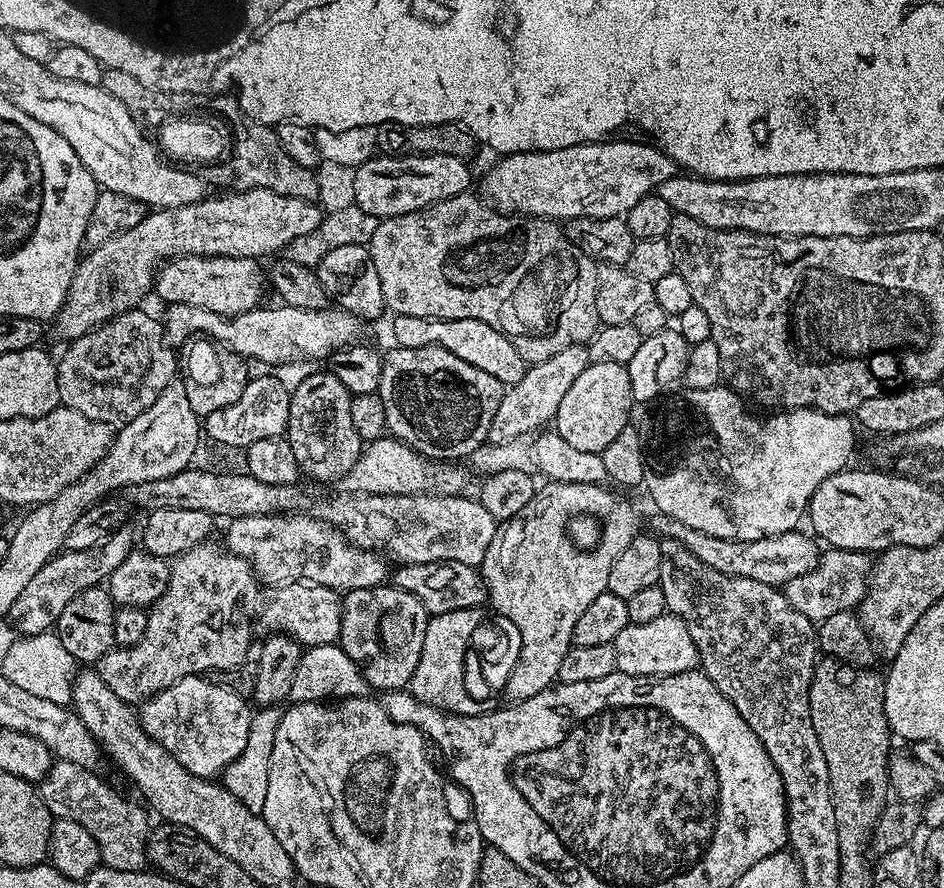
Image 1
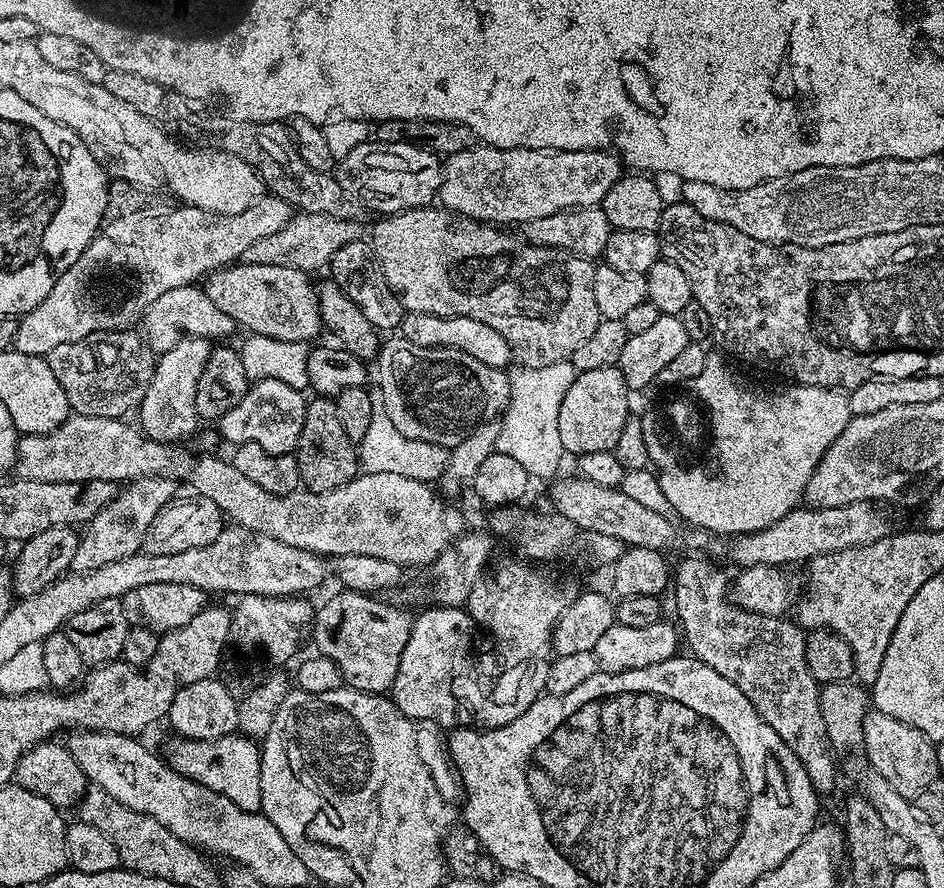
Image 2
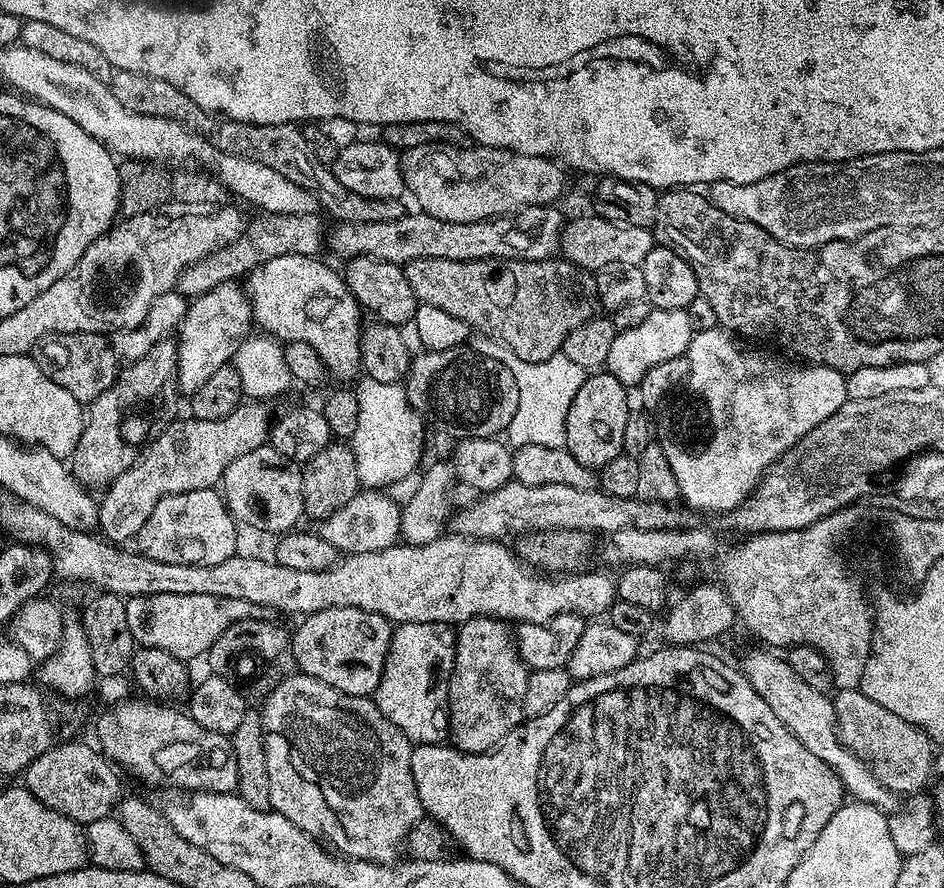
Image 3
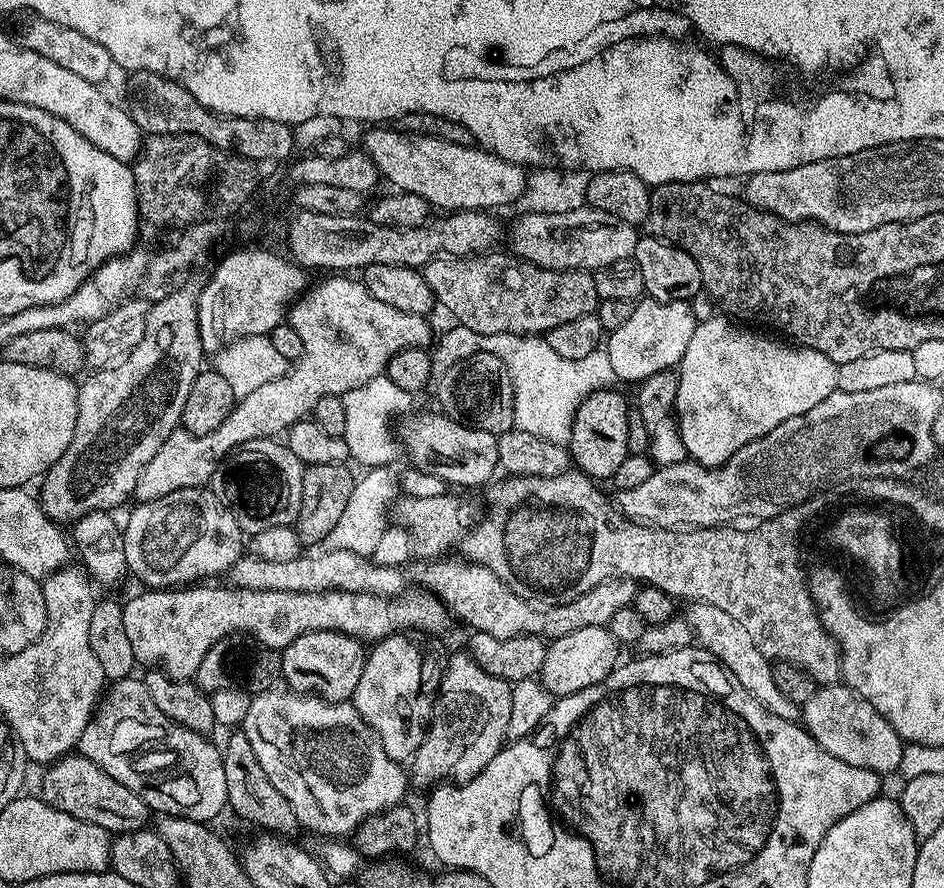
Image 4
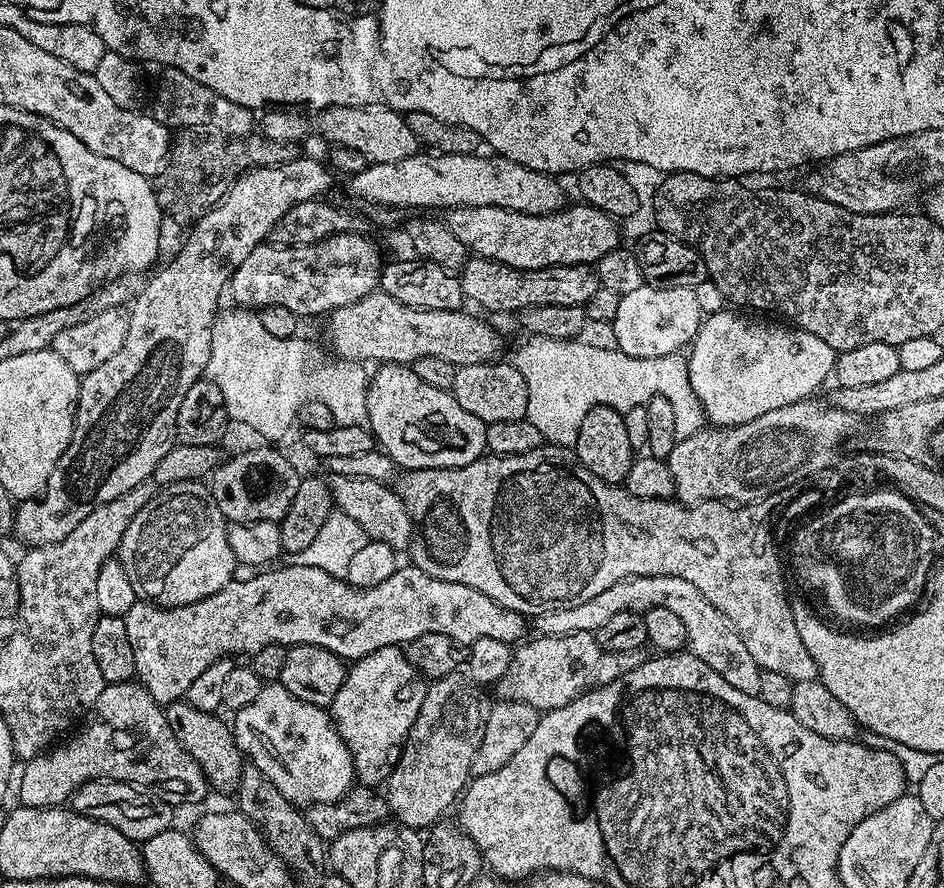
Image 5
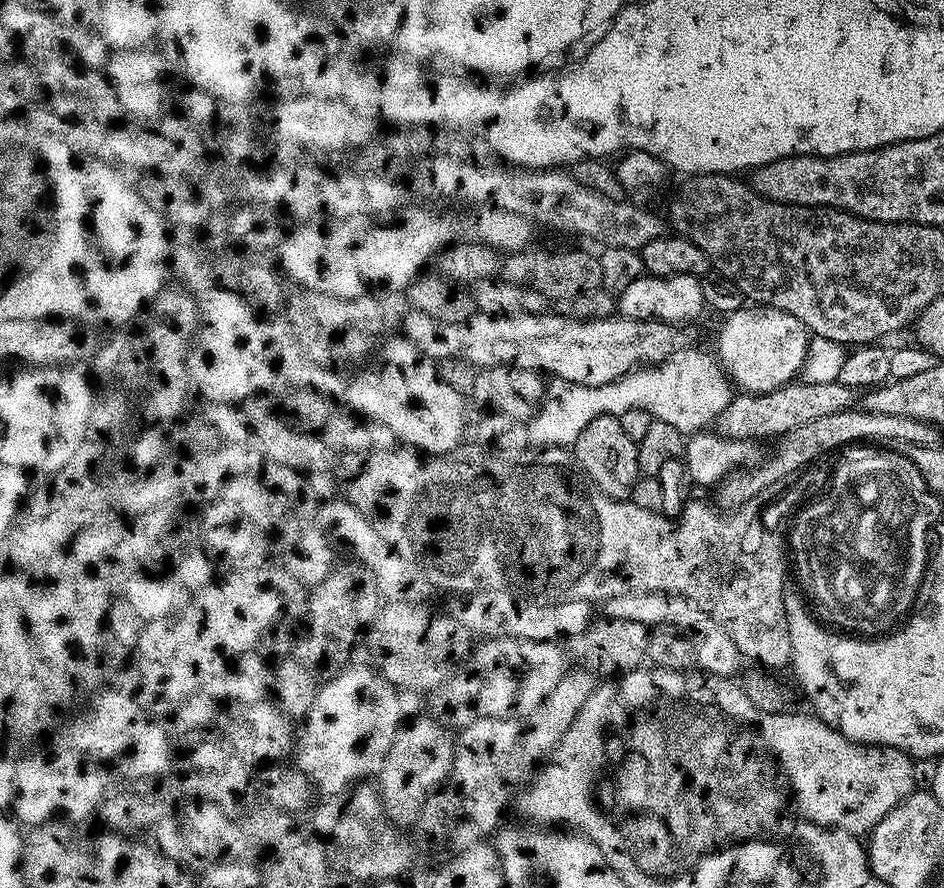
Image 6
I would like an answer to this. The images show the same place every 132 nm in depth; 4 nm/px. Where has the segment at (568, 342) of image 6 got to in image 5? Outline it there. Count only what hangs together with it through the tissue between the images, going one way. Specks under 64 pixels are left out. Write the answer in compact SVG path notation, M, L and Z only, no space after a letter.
M379 290L350 306L342 306L327 317L328 340L341 361L369 362L376 360L377 365L406 364L411 366L418 358L443 358L454 365L490 364L501 359L500 336L484 320L476 316L467 316L467 311L426 310L402 306L394 298Z

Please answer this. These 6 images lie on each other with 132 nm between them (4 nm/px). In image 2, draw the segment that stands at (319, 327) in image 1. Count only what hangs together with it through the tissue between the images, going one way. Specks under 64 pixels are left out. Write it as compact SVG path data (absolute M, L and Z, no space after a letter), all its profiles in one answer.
M196 284L178 286L178 290L166 290L150 306L142 317L142 335L152 347L153 352L159 354L166 350L174 350L184 336L203 336L209 342L220 342L223 336L237 331L238 326L227 314L222 314L210 298L206 298L203 287Z

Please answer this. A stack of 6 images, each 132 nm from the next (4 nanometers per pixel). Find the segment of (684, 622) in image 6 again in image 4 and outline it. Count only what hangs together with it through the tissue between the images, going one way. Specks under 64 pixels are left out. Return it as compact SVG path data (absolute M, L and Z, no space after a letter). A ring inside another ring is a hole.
M432 558L427 562L416 562L420 564L413 563L407 569L407 571L409 570L408 576L416 583L413 585L419 586L435 596L455 619L457 616L462 623L469 624L469 629L485 632L494 638L514 638L515 636L555 638L574 634L574 630L582 630L582 626L606 626L610 622L610 618L614 618L614 614L618 614L618 610L631 605L638 587L637 581L631 580L629 576L615 576L606 582L598 582L598 586L594 586L594 590L586 590L586 594L582 594L565 604L553 604L547 609L549 612L543 612L540 609L543 607L514 594L514 590L510 590L510 586L506 586L506 582L502 582L502 578L498 578L498 574L494 574L494 570L481 564L475 564L473 560L467 558L448 559L452 558ZM698 600L689 603L687 608L686 619L688 625L692 627L695 643L699 647L708 649L713 660L719 660L728 669L732 679L737 680L761 706L769 708L782 718L796 720L798 705L790 698L786 698L782 690L778 690L772 677L772 664L744 629L742 622L737 622L732 615L726 614L726 610L721 610L718 606L710 606L710 602Z

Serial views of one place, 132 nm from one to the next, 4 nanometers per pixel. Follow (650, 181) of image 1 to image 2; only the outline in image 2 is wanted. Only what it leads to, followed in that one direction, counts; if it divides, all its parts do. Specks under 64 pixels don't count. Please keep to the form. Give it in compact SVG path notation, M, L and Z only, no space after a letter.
M477 146L447 157L443 165L444 181L440 187L439 203L449 212L479 220L493 226L522 226L546 214L558 214L567 208L594 208L603 205L610 188L620 180L622 161L607 150L574 150L549 152L542 148L490 148Z

